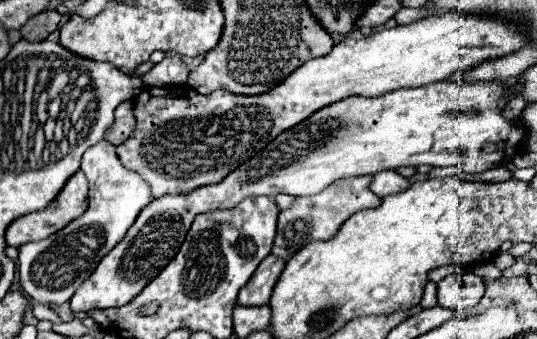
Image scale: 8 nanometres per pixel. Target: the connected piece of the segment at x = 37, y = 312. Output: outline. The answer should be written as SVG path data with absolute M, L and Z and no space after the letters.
M35 303L33 315L35 315L39 321L41 321L41 319L47 319L47 321L51 321L51 323L62 323L58 315L55 315L53 309L49 309L47 305L41 305L41 303Z

